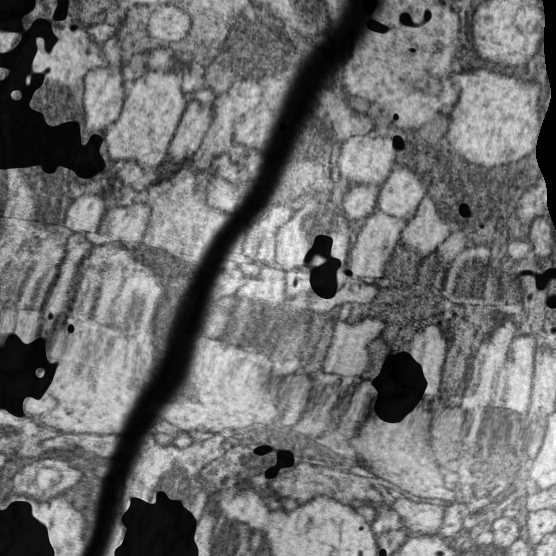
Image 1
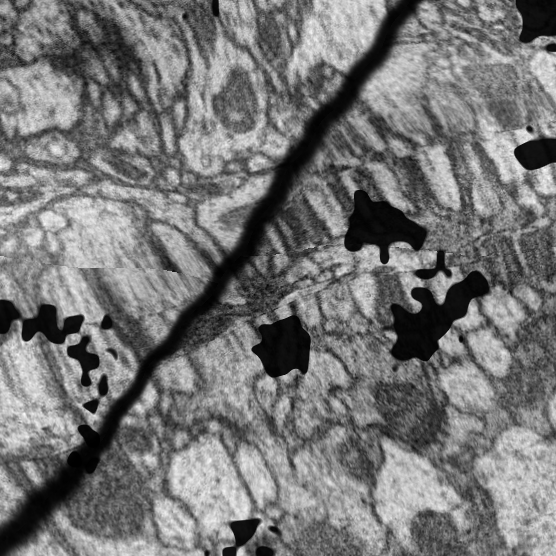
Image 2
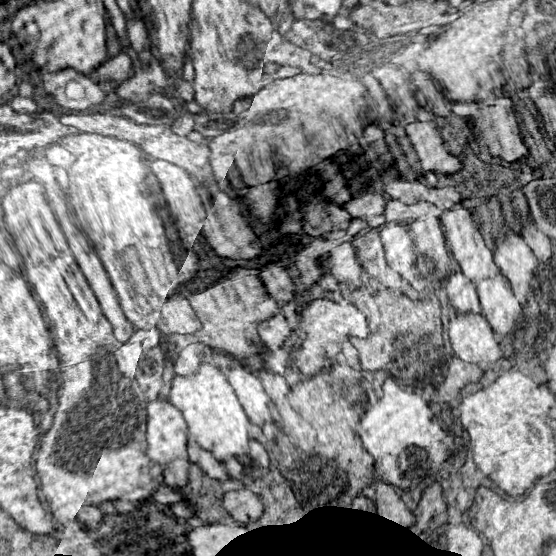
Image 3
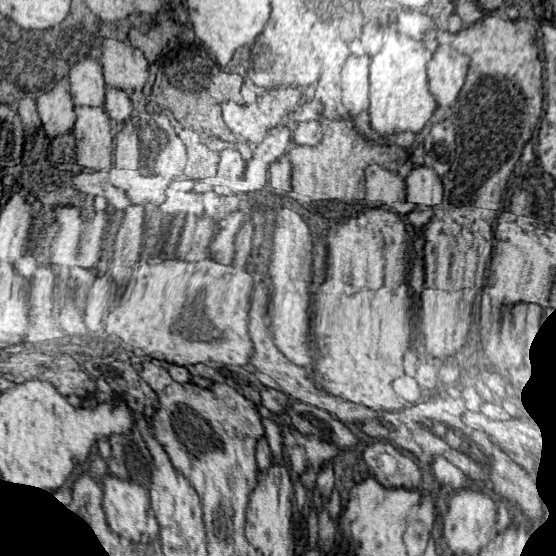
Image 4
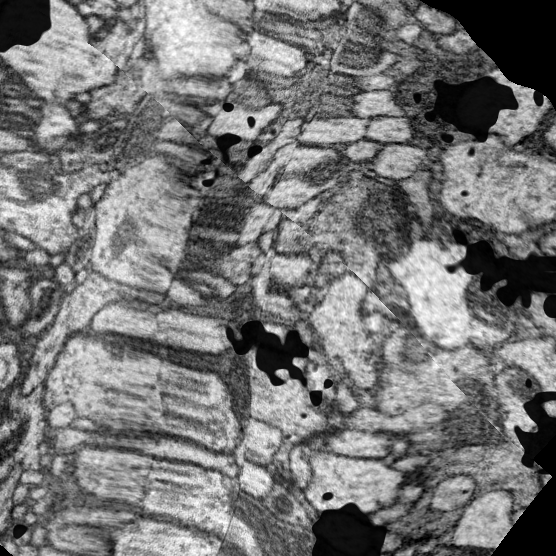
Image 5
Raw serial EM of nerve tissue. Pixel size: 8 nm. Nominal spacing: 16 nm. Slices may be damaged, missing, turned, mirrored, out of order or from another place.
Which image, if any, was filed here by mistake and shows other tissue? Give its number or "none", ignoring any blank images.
none

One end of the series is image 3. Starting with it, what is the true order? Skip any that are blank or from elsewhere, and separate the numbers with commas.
3, 5, 1, 4, 2

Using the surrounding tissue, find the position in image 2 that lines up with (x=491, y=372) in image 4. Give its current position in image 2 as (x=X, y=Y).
(x=3, y=263)

